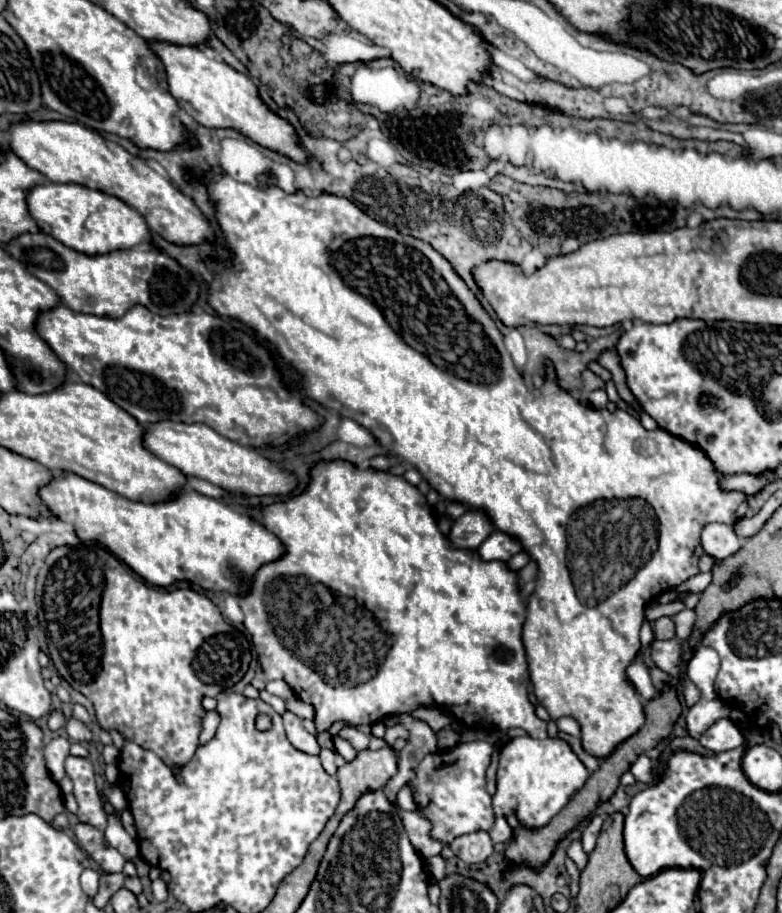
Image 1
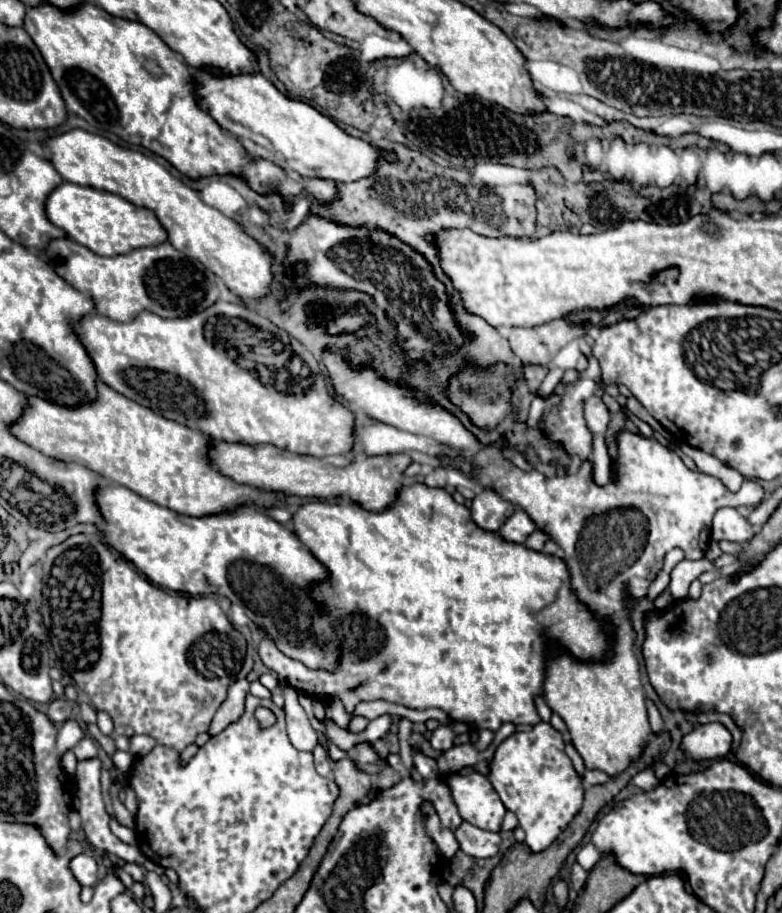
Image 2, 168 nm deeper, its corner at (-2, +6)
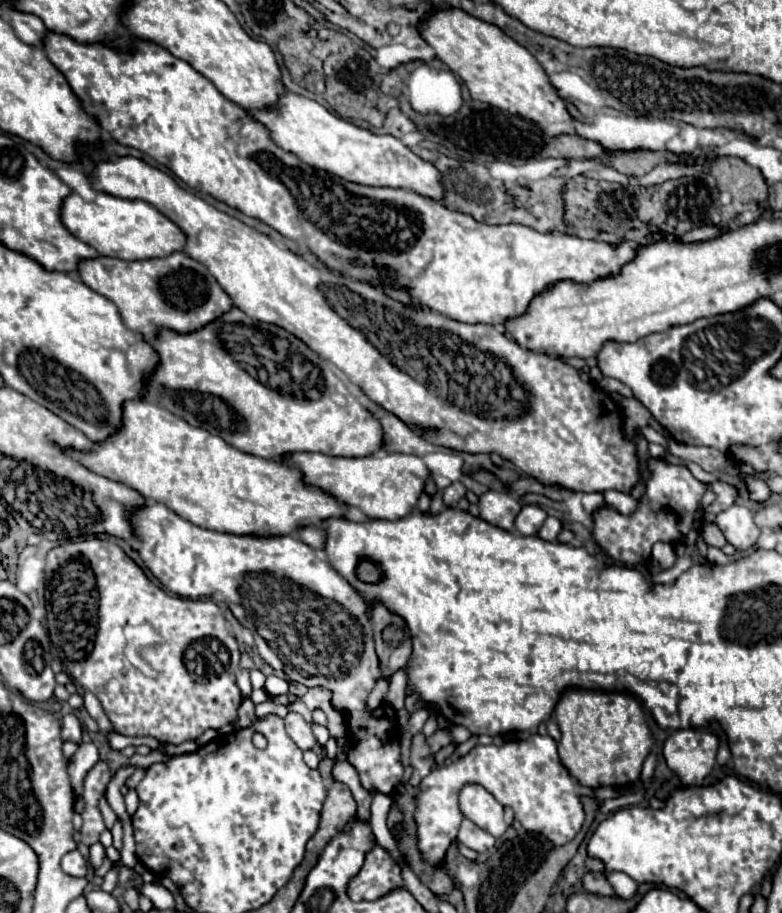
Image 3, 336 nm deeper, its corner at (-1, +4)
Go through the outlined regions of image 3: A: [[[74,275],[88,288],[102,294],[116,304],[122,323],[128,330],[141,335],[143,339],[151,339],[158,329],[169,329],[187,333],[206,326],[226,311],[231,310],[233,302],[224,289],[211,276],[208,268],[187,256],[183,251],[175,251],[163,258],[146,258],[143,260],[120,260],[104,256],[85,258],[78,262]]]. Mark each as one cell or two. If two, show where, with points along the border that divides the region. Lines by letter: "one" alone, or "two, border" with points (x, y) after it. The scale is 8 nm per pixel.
A: one

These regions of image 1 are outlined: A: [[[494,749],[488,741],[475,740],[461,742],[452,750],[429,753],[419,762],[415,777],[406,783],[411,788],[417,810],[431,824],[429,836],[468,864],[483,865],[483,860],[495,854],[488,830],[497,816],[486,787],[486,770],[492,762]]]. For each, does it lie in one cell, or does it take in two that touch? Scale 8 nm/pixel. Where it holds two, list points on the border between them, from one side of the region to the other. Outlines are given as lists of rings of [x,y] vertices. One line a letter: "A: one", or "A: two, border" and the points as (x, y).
A: two, border (487, 831), (479, 829), (460, 835), (448, 848)

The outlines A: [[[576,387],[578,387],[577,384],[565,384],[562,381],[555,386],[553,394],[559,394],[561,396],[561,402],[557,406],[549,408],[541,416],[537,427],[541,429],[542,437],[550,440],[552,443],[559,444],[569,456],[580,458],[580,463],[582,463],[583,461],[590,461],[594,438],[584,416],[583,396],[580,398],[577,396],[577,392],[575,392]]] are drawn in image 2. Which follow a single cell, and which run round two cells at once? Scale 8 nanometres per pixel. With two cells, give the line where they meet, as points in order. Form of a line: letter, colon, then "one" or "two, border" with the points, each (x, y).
A: one

